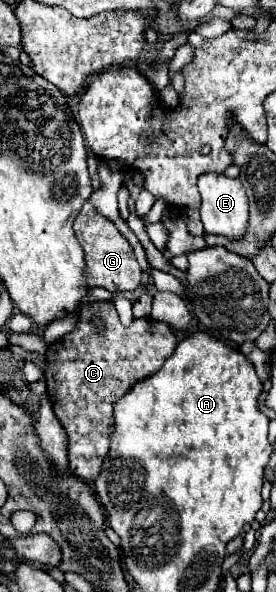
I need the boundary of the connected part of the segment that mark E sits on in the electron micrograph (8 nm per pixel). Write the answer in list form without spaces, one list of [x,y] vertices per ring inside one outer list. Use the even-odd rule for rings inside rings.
[[[204,173],[198,177],[198,191],[202,195],[200,217],[202,217],[206,233],[238,239],[238,235],[246,231],[246,219],[248,219],[248,197],[242,183],[222,173]]]

